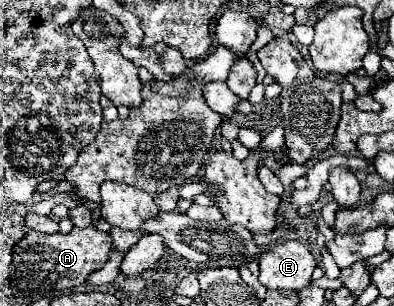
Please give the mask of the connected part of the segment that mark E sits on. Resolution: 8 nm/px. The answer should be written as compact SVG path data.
M287 240L281 244L271 246L269 250L263 250L259 256L259 266L261 266L261 274L259 274L259 282L271 290L277 288L287 288L287 290L303 290L311 284L311 274L317 266L313 254L299 244L297 240Z

